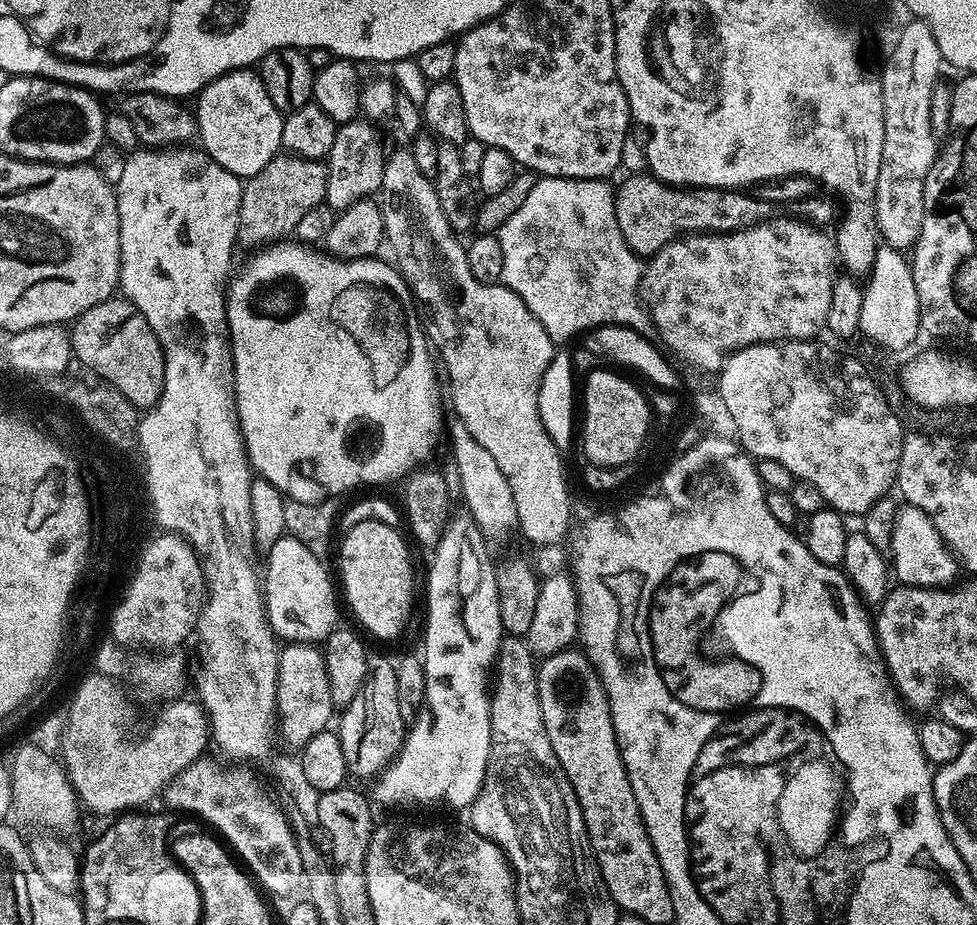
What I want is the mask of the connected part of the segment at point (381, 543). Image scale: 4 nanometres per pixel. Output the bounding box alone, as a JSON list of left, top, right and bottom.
[340,520,412,640]

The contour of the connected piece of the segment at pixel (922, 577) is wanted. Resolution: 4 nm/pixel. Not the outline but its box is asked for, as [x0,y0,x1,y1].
[890,503,958,588]

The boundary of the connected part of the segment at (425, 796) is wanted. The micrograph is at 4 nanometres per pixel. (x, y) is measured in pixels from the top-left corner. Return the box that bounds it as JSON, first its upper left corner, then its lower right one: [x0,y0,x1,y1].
[370,514,506,809]

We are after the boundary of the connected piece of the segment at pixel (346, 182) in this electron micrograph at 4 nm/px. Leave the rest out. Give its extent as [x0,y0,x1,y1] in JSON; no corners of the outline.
[324,118,386,213]

